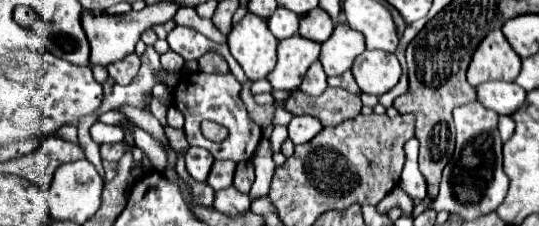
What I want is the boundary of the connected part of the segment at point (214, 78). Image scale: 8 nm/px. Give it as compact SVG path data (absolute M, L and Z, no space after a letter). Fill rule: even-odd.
M198 71L198 73L190 73L190 75L182 77L180 85L176 85L176 89L174 89L174 103L186 119L184 133L186 133L186 139L190 145L208 149L214 159L230 159L234 163L252 159L252 155L262 139L262 129L258 125L254 125L254 121L248 117L248 111L240 99L240 89L242 89L242 85L236 81L236 77L232 73L206 75L206 73ZM204 119L224 125L230 131L230 135L222 143L208 141L200 133L200 123Z

